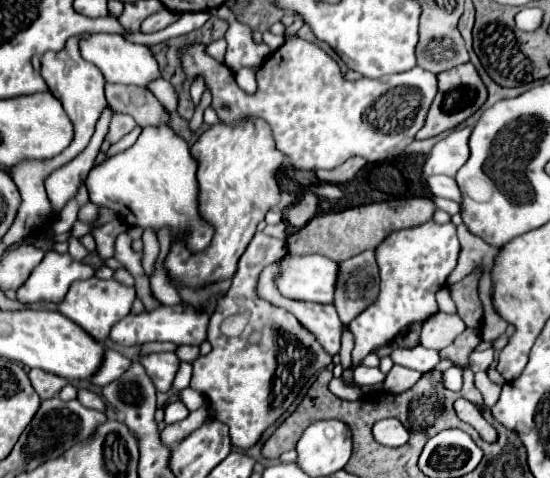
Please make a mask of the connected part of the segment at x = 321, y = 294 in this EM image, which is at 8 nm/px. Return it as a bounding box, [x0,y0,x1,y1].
[278,254,338,304]

